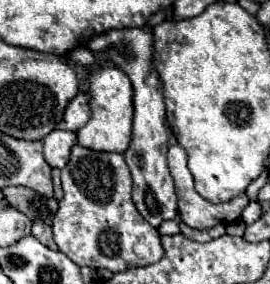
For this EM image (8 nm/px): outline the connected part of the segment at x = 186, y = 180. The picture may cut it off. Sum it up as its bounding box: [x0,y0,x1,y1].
[167,145,249,229]

